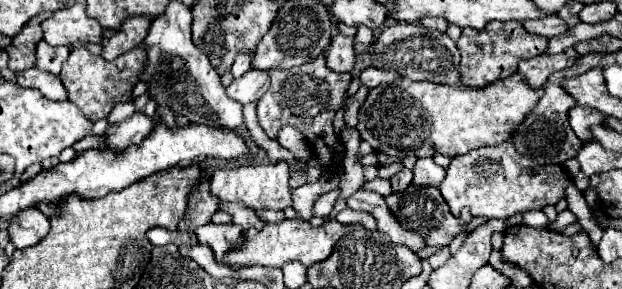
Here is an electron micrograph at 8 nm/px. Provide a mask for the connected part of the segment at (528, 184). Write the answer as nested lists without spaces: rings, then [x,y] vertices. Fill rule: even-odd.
[[[504,142],[498,146],[482,146],[476,150],[470,150],[462,156],[452,158],[448,170],[446,170],[446,178],[440,184],[440,192],[446,200],[446,204],[450,206],[454,216],[460,216],[460,210],[464,206],[470,208],[472,216],[484,216],[484,218],[510,218],[518,212],[528,212],[528,210],[542,210],[548,204],[556,204],[560,198],[564,198],[564,190],[568,184],[568,174],[562,170],[562,166],[558,164],[536,164],[534,160],[522,156],[516,152],[514,144]]]

